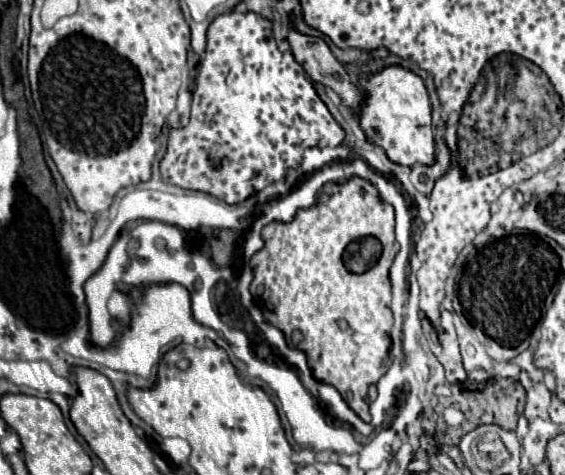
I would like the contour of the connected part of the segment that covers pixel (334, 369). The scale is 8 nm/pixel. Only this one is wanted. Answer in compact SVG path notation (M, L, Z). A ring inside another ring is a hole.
M352 176L344 184L328 182L324 184L320 194L320 202L306 210L298 210L292 222L270 222L268 226L264 226L264 248L250 258L250 266L254 270L250 292L260 302L266 302L266 320L272 326L280 328L288 342L294 330L302 332L302 342L298 342L296 348L306 352L314 376L326 384L336 386L338 392L344 396L346 404L364 422L370 422L368 406L376 398L374 382L386 372L390 364L388 348L392 344L392 312L388 308L386 298L382 298L380 290L390 290L388 274L398 252L398 242L394 238L394 210L390 204L384 204L380 200L374 184L358 176ZM362 236L376 236L382 242L382 256L376 262L376 268L370 268L362 274L354 274L344 266L342 254L352 240Z

